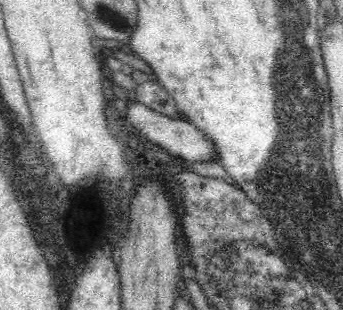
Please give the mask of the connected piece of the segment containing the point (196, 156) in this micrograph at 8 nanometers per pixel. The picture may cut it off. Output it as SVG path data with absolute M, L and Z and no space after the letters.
M130 99L128 102L127 120L130 122L140 134L150 139L154 144L159 145L162 149L167 150L175 161L184 160L190 163L200 163L200 161L218 161L214 144L210 142L210 138L202 130L198 130L194 124L188 120L180 120L167 117L154 111L137 101Z

